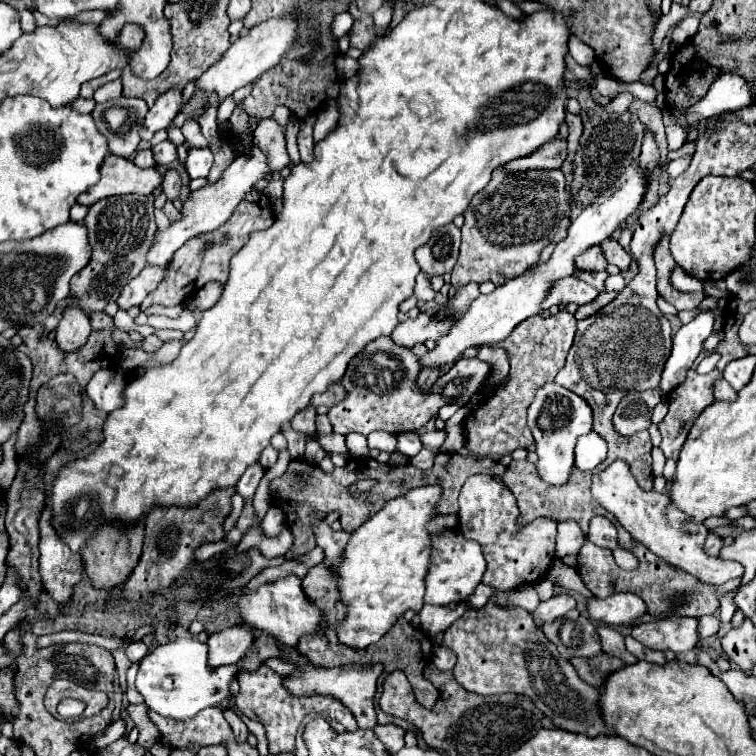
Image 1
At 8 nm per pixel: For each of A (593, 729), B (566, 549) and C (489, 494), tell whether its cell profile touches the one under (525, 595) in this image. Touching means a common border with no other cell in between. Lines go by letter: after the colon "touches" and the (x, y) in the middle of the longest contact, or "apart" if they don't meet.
A: touches (511, 604)
B: apart
C: touches (516, 589)

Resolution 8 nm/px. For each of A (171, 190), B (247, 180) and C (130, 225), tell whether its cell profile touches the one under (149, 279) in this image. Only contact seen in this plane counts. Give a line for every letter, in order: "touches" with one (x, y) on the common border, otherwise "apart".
A: apart
B: touches (157, 266)
C: touches (129, 281)

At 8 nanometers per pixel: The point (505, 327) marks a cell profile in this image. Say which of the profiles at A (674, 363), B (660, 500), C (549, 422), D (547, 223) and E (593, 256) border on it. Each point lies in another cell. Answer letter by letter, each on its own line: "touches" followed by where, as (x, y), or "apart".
A: apart
B: apart
C: apart
D: touches (517, 275)
E: touches (583, 253)

